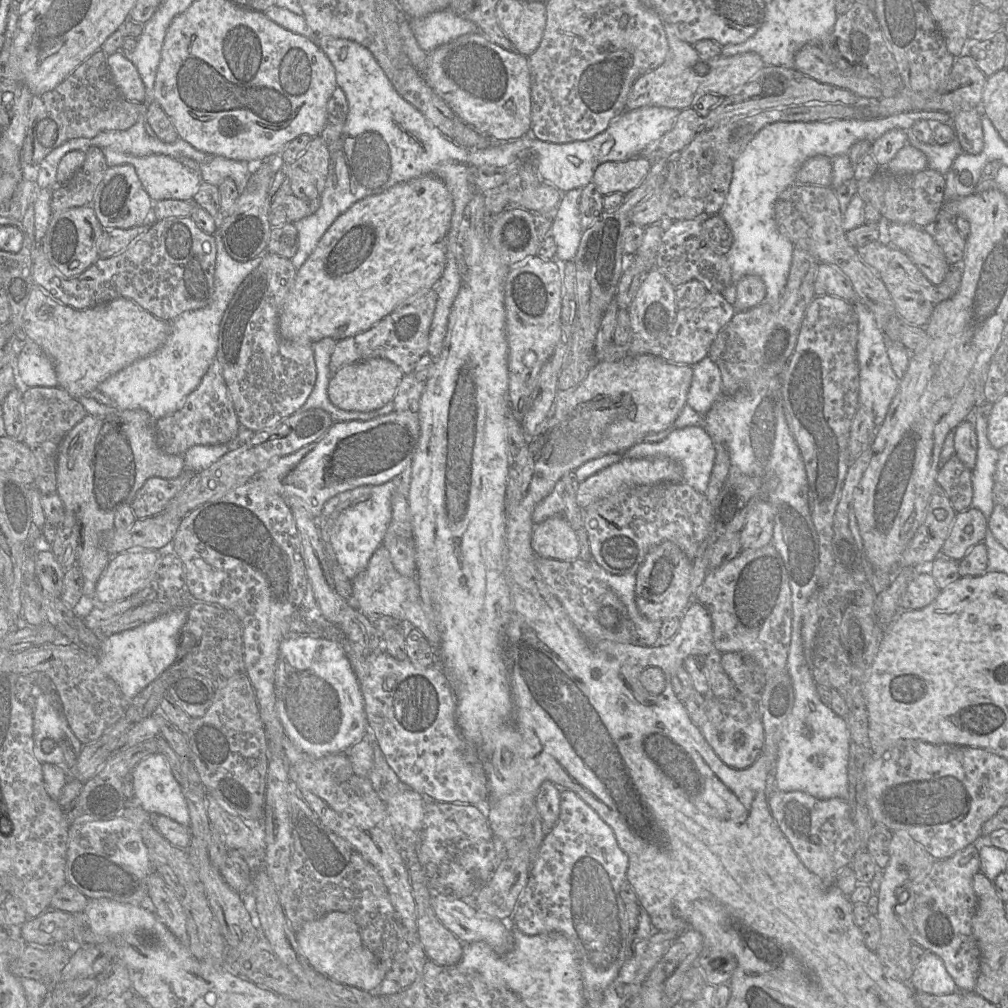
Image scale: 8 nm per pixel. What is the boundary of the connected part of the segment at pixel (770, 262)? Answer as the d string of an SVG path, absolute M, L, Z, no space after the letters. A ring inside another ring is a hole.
M922 110L898 113L883 118L825 120L821 122L775 122L762 128L739 157L734 160L730 188L726 200L717 214L726 222L733 235L733 243L726 254L731 268L731 284L721 293L725 300L733 306L739 280L746 275L757 275L763 280L766 287L763 302L769 305L776 305L779 302L787 284L794 244L778 231L775 221L775 202L784 190L796 183L797 171L806 160L817 155L827 156L830 159L839 155L847 155L850 147L858 141L867 140L873 143L894 128L909 131L919 120L927 120L932 124L946 123L952 126L952 116L953 114L941 111Z

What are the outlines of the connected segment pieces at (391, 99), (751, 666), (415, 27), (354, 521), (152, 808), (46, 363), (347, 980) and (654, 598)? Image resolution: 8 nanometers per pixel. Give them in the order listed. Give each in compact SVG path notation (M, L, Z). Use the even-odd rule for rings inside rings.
M273 5L263 12L270 20L284 29L303 35L315 42L332 63L335 69L337 86L344 91L348 101L348 114L345 125L338 139L332 145L328 146L329 172L325 188L321 194L320 206L313 214L293 222L298 231L299 239L297 251L291 258L296 270L307 260L321 237L334 221L354 203L365 197L382 193L394 185L423 175L434 175L440 178L446 184L452 196L453 213L446 241L446 263L442 276L435 286L438 299L431 324L427 352L433 359L437 359L441 355L447 334L451 308L461 286L461 275L458 269L458 265L461 263L459 232L465 207L474 194L484 194L488 190L505 184L514 176L519 178L519 169L529 157L532 158L541 180L554 186L562 194L573 189L582 189L593 182L594 172L600 164L627 161L641 156L650 145L654 145L665 133L675 126L680 114L680 110L672 108L642 107L632 111L625 111L604 132L589 140L556 144L538 140L531 134L527 134L512 141L496 141L491 147L486 149L466 149L445 137L426 120L421 112L397 93L367 48L352 40L316 35L309 28L303 16L297 15L285 8Z
M745 652L724 653L721 665L739 693L760 702L767 679L752 656Z
M449 10L409 19L417 44L427 53L464 34L479 32L475 23Z
M402 478L340 493L325 503L316 520L326 546L335 589L346 600L351 600L353 579L367 567L371 556L382 544L392 516L392 497L400 489L405 491Z
M155 753L142 759L133 768L131 781L134 796L143 810L164 815L182 825L189 825L190 816L182 788L173 776L169 762L163 754Z
M28 337L24 341L24 349L17 356L17 367L21 381L28 388L58 386L53 363Z
M334 911L307 921L296 930L296 938L311 966L328 979L372 992L386 977L382 964L365 946L358 925L348 913Z
M665 541L651 548L636 573L635 601L639 612L653 622L681 618L692 602L692 569L692 561L675 543Z

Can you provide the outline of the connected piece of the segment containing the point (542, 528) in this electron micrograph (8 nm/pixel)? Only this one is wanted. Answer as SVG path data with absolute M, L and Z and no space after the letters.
M562 515L553 516L534 526L532 548L536 557L557 560L580 558L577 533Z

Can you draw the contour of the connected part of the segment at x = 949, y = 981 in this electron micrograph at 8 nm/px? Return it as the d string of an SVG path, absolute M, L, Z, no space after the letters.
M928 952L922 962L916 966L910 985L915 991L935 995L959 991L944 962L933 952Z

